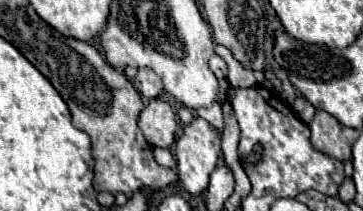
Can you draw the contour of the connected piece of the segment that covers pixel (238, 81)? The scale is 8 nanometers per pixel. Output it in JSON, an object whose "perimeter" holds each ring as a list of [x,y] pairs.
{"perimeter":[[[217,44],[215,46],[215,54],[221,56],[227,62],[227,66],[229,66],[229,76],[227,78],[229,78],[229,84],[233,88],[255,88],[255,86],[261,86],[263,72],[253,72],[253,70],[243,68],[225,46]]]}

